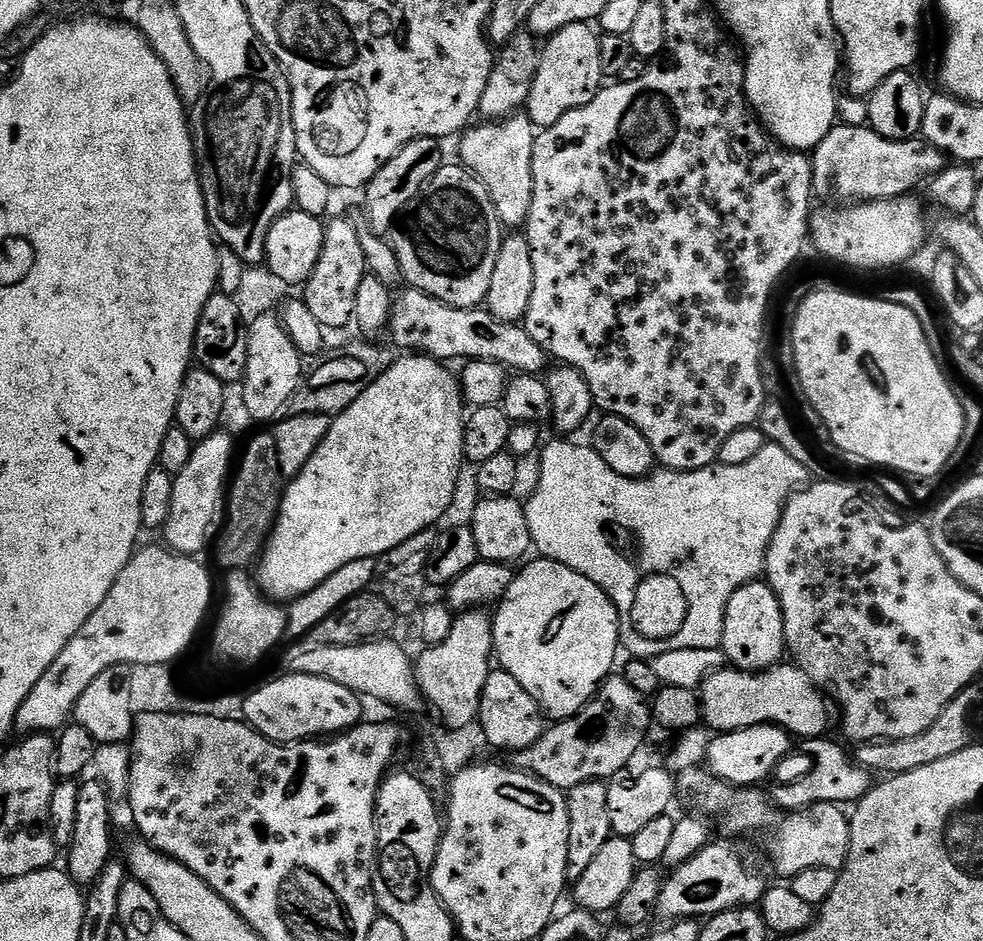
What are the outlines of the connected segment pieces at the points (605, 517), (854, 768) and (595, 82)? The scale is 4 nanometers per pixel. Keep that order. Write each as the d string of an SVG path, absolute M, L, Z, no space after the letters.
M556 438L553 444L545 443L542 451L539 453L540 456L540 477L536 480L536 489L532 492L532 497L526 500L524 504L524 513L526 514L526 522L530 526L530 534L532 535L532 546L533 549L543 559L546 560L557 560L562 566L570 566L570 570L574 570L578 574L582 574L586 578L590 578L590 582L594 582L605 594L608 595L614 602L614 606L618 610L620 615L620 643L623 651L632 658L655 658L660 655L666 654L668 651L674 650L702 650L703 648L717 648L721 647L720 639L724 633L724 619L726 618L726 606L730 602L730 598L734 598L734 590L738 590L744 584L750 584L753 580L757 579L765 571L766 561L768 558L768 547L772 541L772 533L778 526L779 520L782 518L784 513L784 506L789 496L793 492L797 491L809 479L809 469L802 466L802 462L798 462L798 458L794 458L790 454L786 454L786 450L782 450L782 446L777 444L765 443L762 450L758 450L758 454L754 454L754 458L750 458L750 462L742 462L742 466L726 466L719 462L712 464L708 468L702 470L694 470L691 474L667 474L662 470L653 470L646 476L639 478L633 478L630 476L623 476L622 474L614 474L614 470L610 470L610 466L606 466L606 462L602 462L602 458L596 453L595 448L591 446L585 446L583 448L580 444L571 444L571 439L568 438Z
M809 737L803 739L800 750L810 755L813 766L803 778L788 784L775 783L770 799L773 805L784 812L801 811L815 804L839 804L841 806L857 803L872 787L871 773L860 767L844 752L843 748L827 737Z
M591 23L568 24L547 37L545 44L548 45L543 45L538 74L534 74L526 105L528 119L540 130L554 126L570 110L594 102L606 80L600 65L600 36Z

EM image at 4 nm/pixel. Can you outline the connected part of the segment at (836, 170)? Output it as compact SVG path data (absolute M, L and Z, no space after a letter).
M840 124L833 128L830 134L826 134L824 141L811 153L810 159L812 161L812 191L817 197L825 196L826 199L832 200L828 202L867 202L869 200L895 200L897 198L904 198L909 195L908 192L911 188L916 188L920 183L931 181L933 176L937 176L940 172L944 171L946 167L946 157L944 153L939 152L935 146L928 143L923 138L913 138L911 140L887 140L877 134L873 128L863 127L855 128L849 124Z

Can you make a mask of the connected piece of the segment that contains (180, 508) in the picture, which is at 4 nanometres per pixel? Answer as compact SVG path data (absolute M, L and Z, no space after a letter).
M217 430L193 447L190 462L186 462L186 466L182 466L182 470L175 473L170 518L162 529L163 543L173 552L181 552L183 556L196 556L208 543L213 543L214 533L217 531L216 515L219 512L221 515L222 505L226 500L226 485L230 480L230 469L234 464L232 443L234 437L231 432Z

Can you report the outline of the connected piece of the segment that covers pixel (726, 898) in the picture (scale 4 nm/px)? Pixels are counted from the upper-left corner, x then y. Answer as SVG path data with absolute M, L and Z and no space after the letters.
M720 838L720 841L709 842L700 852L694 854L669 875L664 882L664 889L660 892L659 915L664 918L679 918L691 920L693 918L707 918L717 916L731 908L746 908L759 905L764 896L766 881L755 876L744 865L740 852L735 843Z

